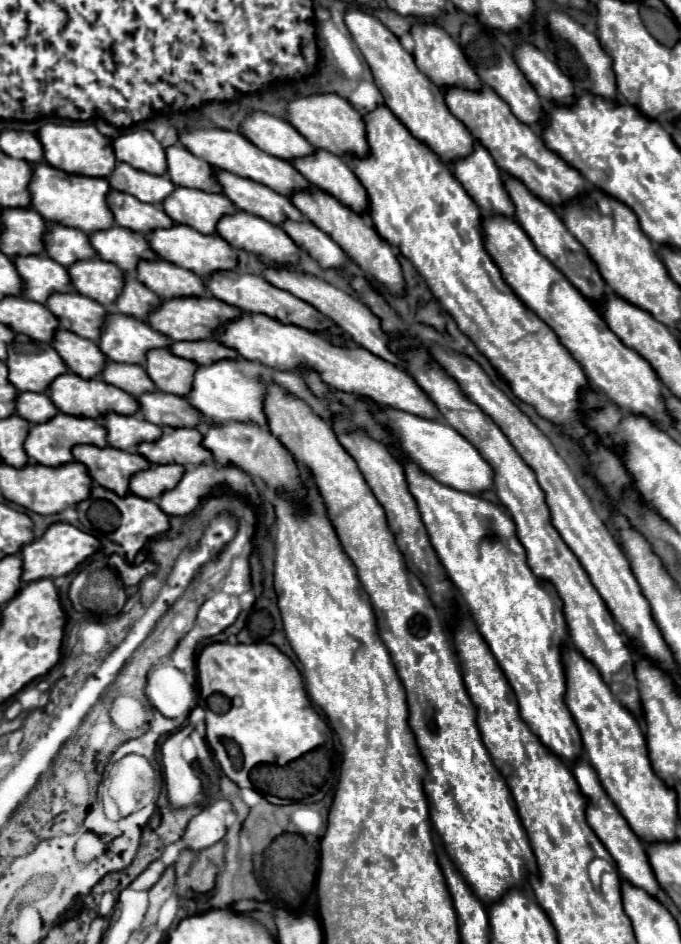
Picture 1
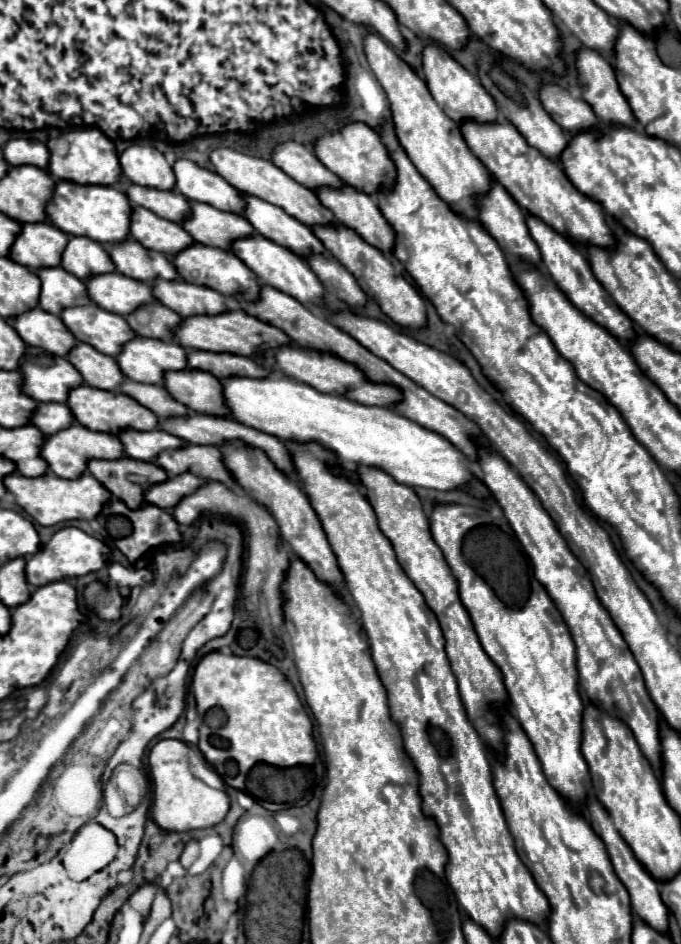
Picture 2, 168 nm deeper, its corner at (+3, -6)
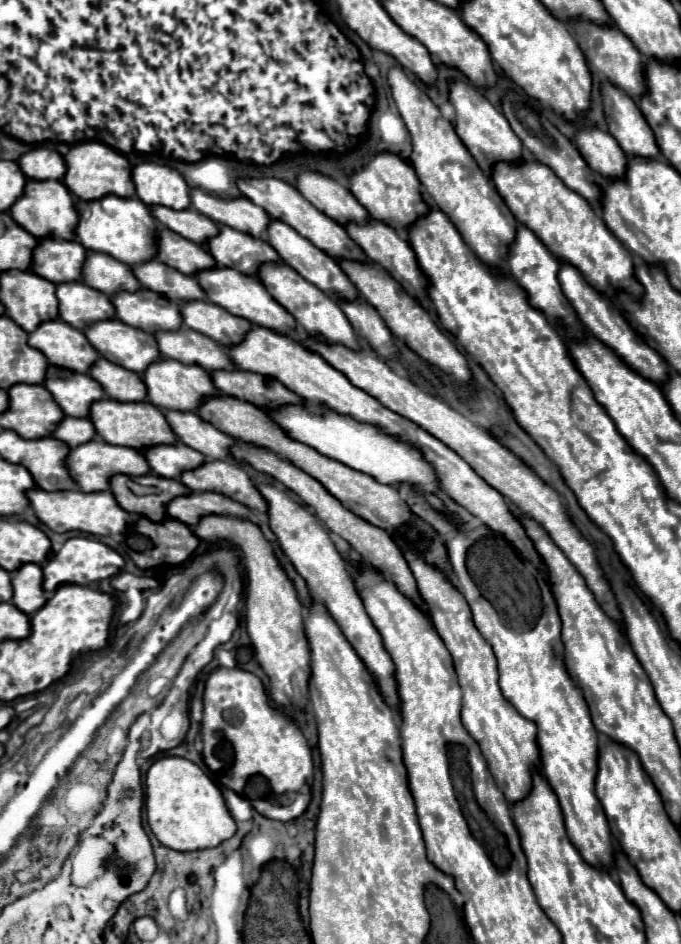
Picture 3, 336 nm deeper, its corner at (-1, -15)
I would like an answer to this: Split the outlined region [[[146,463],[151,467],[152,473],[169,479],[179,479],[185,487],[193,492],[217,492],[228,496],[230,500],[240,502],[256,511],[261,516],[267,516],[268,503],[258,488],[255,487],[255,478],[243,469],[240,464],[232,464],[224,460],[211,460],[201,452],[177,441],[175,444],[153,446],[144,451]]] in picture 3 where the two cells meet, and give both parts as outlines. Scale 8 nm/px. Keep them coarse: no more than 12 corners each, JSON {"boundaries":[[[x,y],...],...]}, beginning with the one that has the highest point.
{"boundaries":[[[180,441],[144,454],[152,473],[179,479],[207,460]],[[207,459],[182,472],[193,492],[217,492],[267,516],[240,464]]]}

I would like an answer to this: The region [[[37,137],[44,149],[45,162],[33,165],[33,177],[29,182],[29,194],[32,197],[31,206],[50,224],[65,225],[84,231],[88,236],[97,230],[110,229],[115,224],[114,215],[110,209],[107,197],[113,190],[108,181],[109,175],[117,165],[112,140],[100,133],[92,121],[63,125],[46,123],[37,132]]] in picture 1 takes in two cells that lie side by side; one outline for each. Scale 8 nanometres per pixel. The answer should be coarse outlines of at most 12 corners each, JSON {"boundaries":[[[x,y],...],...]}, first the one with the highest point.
{"boundaries":[[[92,121],[46,123],[45,162],[65,173],[108,178],[113,139]],[[33,165],[31,206],[88,236],[115,224],[108,178]]]}

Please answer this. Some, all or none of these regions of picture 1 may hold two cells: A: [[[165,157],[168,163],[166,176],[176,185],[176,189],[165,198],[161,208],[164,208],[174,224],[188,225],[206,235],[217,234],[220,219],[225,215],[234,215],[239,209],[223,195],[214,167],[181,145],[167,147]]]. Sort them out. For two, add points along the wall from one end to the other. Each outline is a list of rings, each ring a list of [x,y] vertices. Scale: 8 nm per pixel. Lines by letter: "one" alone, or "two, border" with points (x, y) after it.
A: two, border (176, 187), (186, 186), (206, 192), (222, 193)

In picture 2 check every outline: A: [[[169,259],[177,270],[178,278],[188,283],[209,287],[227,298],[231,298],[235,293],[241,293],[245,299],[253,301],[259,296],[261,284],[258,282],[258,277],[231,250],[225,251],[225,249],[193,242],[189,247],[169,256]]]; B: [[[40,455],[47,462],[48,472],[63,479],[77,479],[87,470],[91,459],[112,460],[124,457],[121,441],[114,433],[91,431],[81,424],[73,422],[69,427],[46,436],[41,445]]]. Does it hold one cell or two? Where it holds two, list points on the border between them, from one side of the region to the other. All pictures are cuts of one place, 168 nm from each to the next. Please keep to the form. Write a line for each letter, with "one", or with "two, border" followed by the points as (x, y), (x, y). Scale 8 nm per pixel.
A: one
B: one

